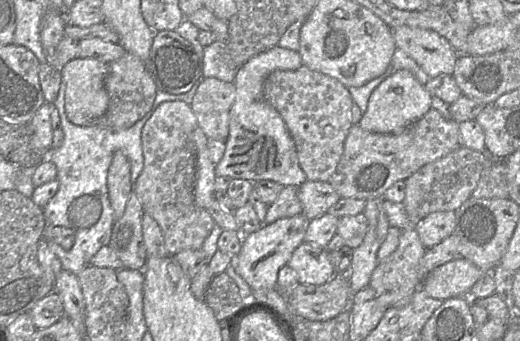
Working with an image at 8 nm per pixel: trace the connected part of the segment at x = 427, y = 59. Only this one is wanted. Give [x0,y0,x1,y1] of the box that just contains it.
[392,25,459,78]

